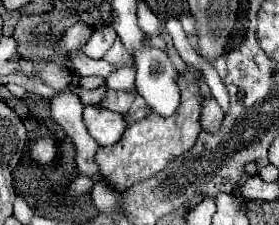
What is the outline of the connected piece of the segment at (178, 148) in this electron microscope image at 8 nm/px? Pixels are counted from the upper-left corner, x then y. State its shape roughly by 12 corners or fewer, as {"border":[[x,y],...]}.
{"border":[[195,72],[179,76],[175,116],[131,122],[97,164],[125,192],[193,148],[201,132]]}

